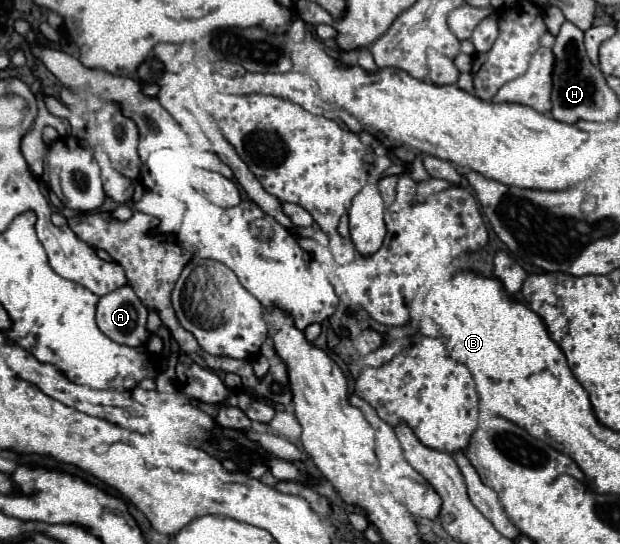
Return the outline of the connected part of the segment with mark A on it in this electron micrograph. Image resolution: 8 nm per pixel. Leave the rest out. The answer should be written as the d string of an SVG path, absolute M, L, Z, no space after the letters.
M130 284L116 288L98 302L98 328L114 342L124 346L144 346L150 340L146 328L148 310L138 300Z

